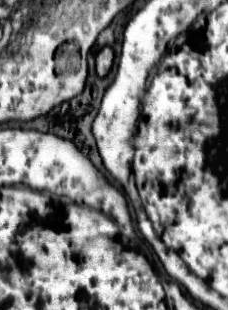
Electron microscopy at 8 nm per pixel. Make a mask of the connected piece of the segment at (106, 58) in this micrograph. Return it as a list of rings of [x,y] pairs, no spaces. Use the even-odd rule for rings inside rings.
[[[112,47],[100,49],[100,53],[96,55],[96,73],[98,73],[100,77],[108,75],[108,71],[110,71],[110,67],[112,67],[112,61],[114,61],[114,51],[112,51]]]

